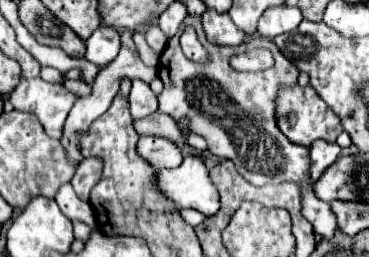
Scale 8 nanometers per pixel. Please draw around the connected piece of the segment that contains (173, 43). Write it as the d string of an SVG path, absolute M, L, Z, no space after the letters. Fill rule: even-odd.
M187 16L181 24L181 32L193 26L201 44L205 46L209 60L207 62L193 62L189 60L179 46L179 32L169 38L165 50L159 56L159 78L163 80L165 88L159 94L159 112L169 114L171 118L179 120L181 114L191 118L191 130L197 132L207 140L209 152L231 160L237 166L237 172L245 176L247 182L255 186L265 184L281 184L281 182L297 182L301 186L301 214L313 224L315 234L321 238L333 238L335 232L335 218L333 210L327 202L321 202L313 192L313 182L309 182L309 148L297 146L281 134L275 118L275 98L281 86L295 86L299 70L277 50L277 46L269 38L251 38L235 48L221 48L211 44L201 28L201 18ZM253 48L267 48L275 64L265 72L237 72L229 60L241 52Z

